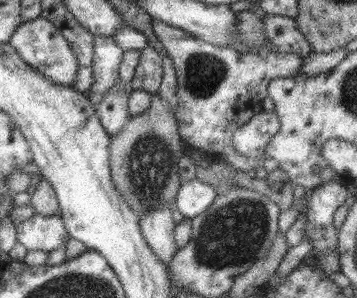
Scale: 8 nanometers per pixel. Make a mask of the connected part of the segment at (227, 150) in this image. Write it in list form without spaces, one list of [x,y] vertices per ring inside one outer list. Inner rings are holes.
[[[152,19],[151,25],[154,36],[164,47],[175,69],[178,106],[174,113],[182,140],[190,147],[202,150],[210,159],[220,157],[240,171],[258,167],[263,159],[247,159],[236,153],[231,145],[231,135],[252,115],[262,113],[262,100],[267,97],[267,85],[272,79],[298,75],[301,58],[290,53],[260,57],[230,47],[211,45],[157,19]]]

